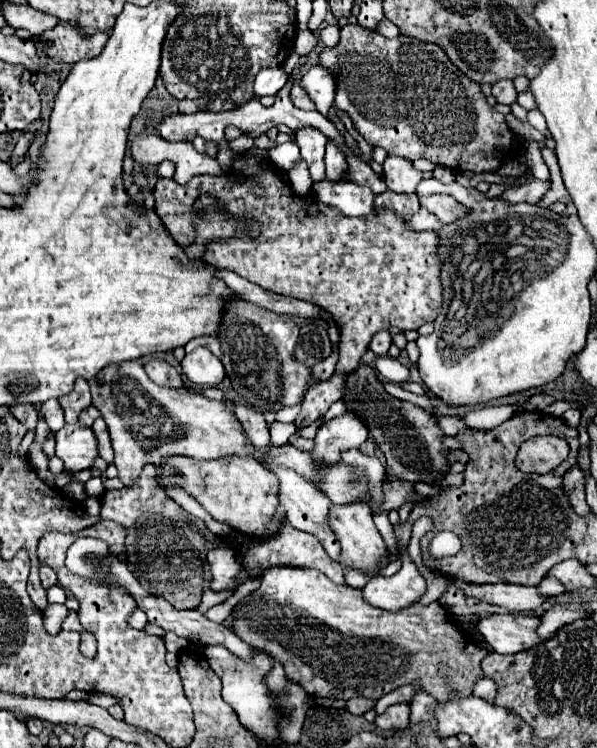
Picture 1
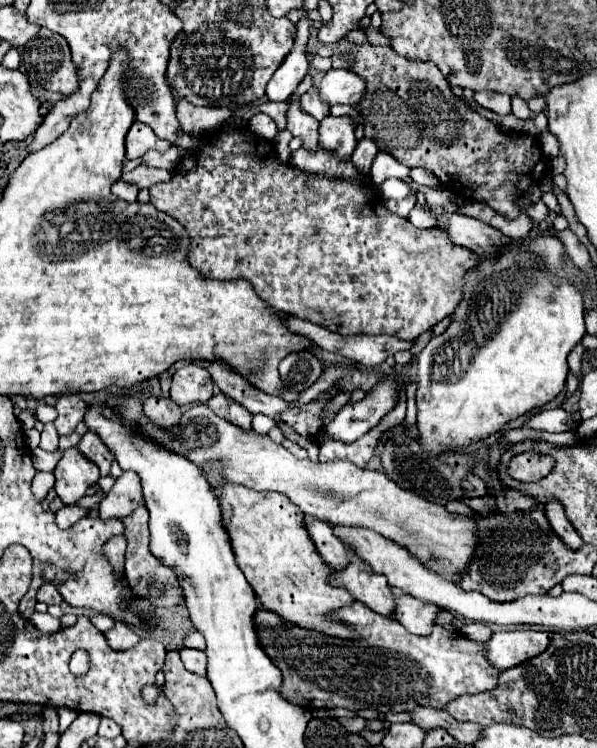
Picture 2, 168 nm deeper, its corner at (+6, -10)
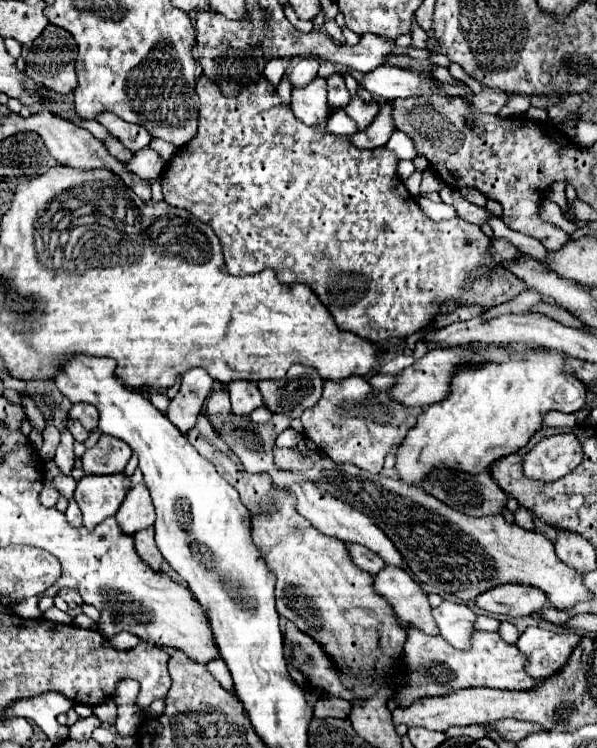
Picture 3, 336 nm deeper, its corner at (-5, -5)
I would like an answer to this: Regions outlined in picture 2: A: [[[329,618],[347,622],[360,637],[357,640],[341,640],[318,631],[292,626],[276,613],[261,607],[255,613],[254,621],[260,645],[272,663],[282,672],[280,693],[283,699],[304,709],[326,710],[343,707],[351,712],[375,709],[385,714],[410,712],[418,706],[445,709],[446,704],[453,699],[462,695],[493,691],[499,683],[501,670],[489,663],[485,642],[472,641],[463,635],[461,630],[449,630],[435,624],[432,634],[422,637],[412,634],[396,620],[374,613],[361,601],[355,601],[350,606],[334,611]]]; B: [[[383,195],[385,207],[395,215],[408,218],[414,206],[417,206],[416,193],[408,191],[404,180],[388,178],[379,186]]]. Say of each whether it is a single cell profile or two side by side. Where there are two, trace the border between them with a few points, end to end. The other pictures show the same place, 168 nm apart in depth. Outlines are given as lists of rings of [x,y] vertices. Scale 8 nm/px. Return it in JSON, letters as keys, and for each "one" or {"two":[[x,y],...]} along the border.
{"A":"one","B":{"two":[[408,191],[402,198],[389,197],[385,199]]}}

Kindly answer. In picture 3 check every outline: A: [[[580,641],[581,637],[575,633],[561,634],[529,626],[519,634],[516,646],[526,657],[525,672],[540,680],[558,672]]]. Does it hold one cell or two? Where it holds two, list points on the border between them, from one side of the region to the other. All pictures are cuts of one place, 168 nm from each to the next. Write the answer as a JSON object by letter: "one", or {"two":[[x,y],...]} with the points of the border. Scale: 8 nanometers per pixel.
{"A":"one"}

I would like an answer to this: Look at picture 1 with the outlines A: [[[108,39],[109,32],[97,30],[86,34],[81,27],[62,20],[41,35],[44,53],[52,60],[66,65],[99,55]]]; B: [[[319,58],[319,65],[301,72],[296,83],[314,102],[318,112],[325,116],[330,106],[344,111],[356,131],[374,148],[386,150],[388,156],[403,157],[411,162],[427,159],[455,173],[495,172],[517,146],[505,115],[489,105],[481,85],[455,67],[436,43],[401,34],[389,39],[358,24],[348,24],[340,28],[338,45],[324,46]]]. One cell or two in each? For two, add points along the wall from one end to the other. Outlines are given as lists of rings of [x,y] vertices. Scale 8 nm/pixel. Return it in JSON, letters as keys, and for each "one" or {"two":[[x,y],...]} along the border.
{"A":"one","B":{"two":[[318,65],[322,66],[334,80],[333,105]]}}

